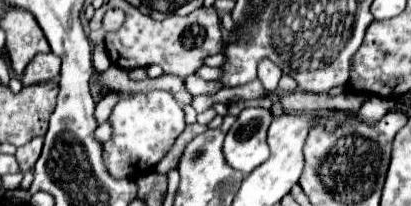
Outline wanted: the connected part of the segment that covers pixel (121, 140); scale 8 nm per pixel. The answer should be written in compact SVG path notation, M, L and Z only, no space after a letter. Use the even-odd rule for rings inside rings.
M105 88L99 92L99 98L107 98L107 96L119 96L117 104L111 110L109 116L109 124L111 124L111 138L109 142L103 144L103 152L105 152L105 166L109 168L111 176L117 176L117 180L137 180L143 174L155 170L155 166L159 164L159 160L171 150L173 142L177 140L177 136L185 130L185 112L181 108L181 104L173 98L171 92L165 90L149 90L149 92L117 92L111 88Z

